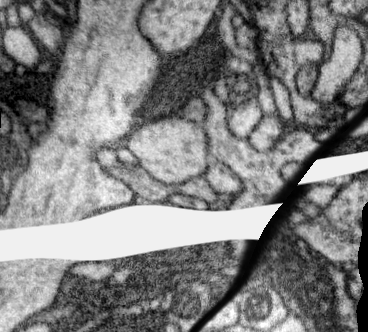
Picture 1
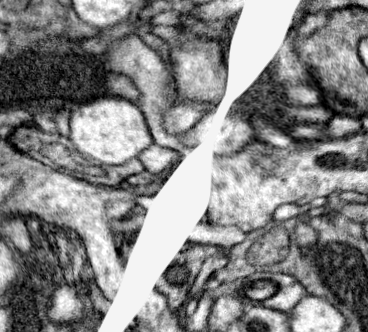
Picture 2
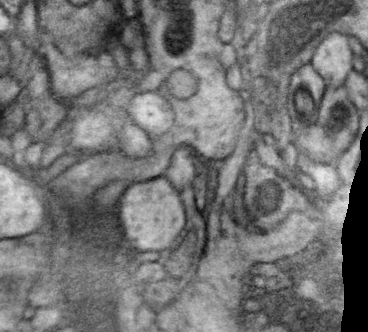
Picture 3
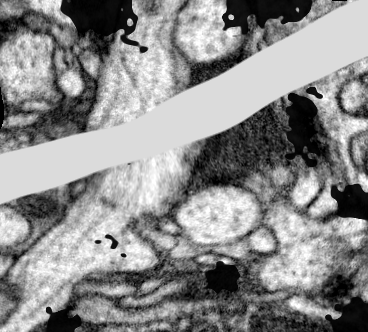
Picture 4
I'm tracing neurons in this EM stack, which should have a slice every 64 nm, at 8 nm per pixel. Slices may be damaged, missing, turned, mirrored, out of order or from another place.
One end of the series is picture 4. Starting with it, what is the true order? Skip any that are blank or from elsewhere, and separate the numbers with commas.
4, 1, 3, 2

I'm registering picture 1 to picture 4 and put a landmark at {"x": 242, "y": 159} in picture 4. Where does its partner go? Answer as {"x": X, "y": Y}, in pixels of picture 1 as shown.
{"x": 188, "y": 94}

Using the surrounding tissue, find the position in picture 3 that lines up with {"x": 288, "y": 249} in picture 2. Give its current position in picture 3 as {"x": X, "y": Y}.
{"x": 269, "y": 77}

